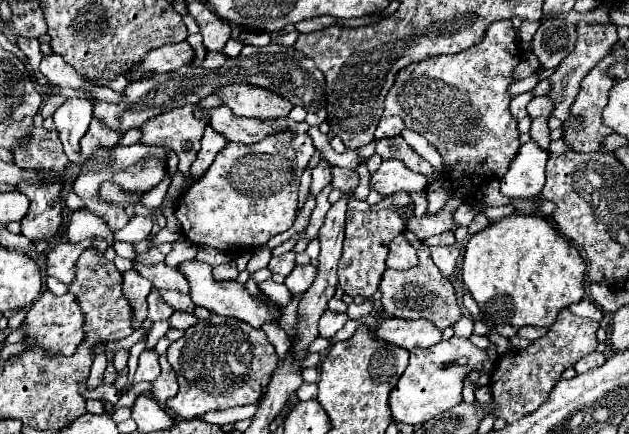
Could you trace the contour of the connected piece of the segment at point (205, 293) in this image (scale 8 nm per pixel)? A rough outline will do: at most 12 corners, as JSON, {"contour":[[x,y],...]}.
{"contour":[[199,260],[179,264],[191,300],[261,328],[277,320],[235,280],[217,282]]}

